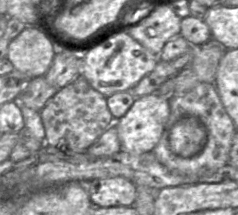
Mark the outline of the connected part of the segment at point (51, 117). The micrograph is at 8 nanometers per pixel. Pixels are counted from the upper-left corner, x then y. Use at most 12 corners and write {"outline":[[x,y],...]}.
{"outline":[[82,74],[39,113],[45,145],[86,153],[115,121]]}

